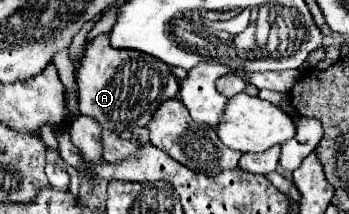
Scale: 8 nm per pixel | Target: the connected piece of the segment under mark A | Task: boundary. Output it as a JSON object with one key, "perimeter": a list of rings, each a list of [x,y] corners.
{"perimeter":[[[101,33],[85,45],[77,69],[79,113],[91,115],[91,119],[95,119],[103,129],[121,133],[125,129],[147,125],[151,115],[159,109],[159,103],[179,95],[179,81],[171,73],[171,67],[159,63],[159,59],[143,55],[141,51],[115,49],[111,47],[109,37],[109,33]]]}

